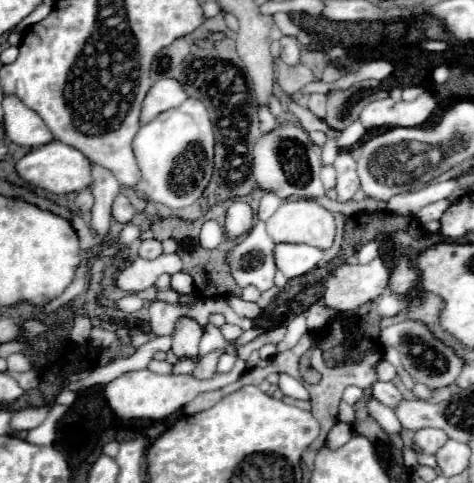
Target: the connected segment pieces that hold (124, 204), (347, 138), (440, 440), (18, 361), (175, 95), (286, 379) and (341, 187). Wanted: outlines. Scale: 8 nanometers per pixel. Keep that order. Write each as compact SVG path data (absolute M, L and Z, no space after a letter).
M118 194L114 204L112 204L112 218L116 222L120 222L120 224L126 224L126 222L130 222L134 218L134 214L136 212L134 212L132 204L128 202L128 198L124 194Z
M360 120L352 122L352 126L348 126L348 128L342 132L342 136L338 138L338 148L340 148L340 150L348 150L348 148L352 148L352 146L358 146L364 134L366 134L366 128L362 126L362 122L360 122Z
M424 428L424 430L418 430L414 434L414 446L418 446L418 450L426 452L426 454L436 454L436 450L440 446L444 446L446 442L446 434L442 430L436 430L436 428Z
M10 354L6 358L6 362L8 362L10 372L28 372L28 370L32 370L32 364L24 354Z
M168 78L158 80L158 82L150 88L150 92L146 94L146 98L144 98L140 122L142 122L142 124L150 122L150 120L156 118L160 112L180 106L186 98L188 98L188 96L184 94L182 84L180 84L178 80L168 80Z
M280 374L280 382L278 382L280 390L284 396L290 396L290 398L298 398L298 400L310 400L310 394L306 390L306 386L298 380L294 380L292 376L288 374Z
M336 168L338 180L336 180L336 194L340 202L352 200L354 192L360 188L360 180L356 174L356 168Z

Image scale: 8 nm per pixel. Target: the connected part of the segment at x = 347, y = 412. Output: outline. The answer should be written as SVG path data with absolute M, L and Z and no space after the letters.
M340 402L340 414L338 414L338 418L340 418L340 422L344 422L344 424L352 426L352 424L356 422L354 408L352 408L352 406L348 406L346 402Z

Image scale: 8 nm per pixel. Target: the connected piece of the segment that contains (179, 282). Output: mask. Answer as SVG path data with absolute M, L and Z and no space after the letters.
M178 272L178 274L172 274L172 284L170 288L178 294L192 294L194 292L194 286L192 286L192 276L190 274L184 274L184 272Z

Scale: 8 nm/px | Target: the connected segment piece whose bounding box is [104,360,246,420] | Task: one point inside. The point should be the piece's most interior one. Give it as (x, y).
(143, 395)

